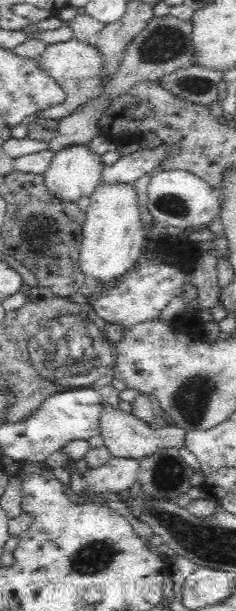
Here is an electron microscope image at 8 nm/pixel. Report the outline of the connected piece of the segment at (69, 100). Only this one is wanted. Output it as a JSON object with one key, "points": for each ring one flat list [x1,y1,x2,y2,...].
{"points":[[71,38,66,42,48,44,45,50,38,56,36,67,44,72,48,78,54,80,56,85,66,94,65,100,59,104,50,106,45,110,37,112,37,119,44,118,59,121,73,114,81,105,89,99,96,97,106,87,107,80,111,76,102,74,100,56,95,52,93,44,83,44]]}

